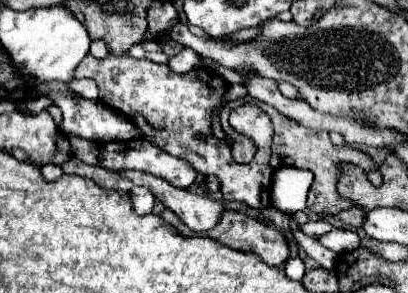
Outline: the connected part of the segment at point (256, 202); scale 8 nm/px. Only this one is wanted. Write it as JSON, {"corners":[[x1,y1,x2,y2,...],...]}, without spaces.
{"corners":[[85,56,83,62,75,70,75,78,91,78,99,86,99,100,107,104,113,110,119,110,125,114,143,134,143,138,163,150,169,150,171,154,185,158,193,164,197,172,203,176,217,176,221,182,221,194,225,200,241,200,251,208,267,208,269,202,269,192,271,192,271,176,273,168,269,166,269,154,271,146,257,146,257,156,249,164,237,164,231,156,231,148,227,146,225,140,215,138,211,132,211,114,215,112,217,98,215,98,215,82,227,82,223,76,219,76,211,68,193,68,185,74,173,72,167,64,155,64,151,60,137,60,133,56,107,56,103,60,97,60,93,56]]}

